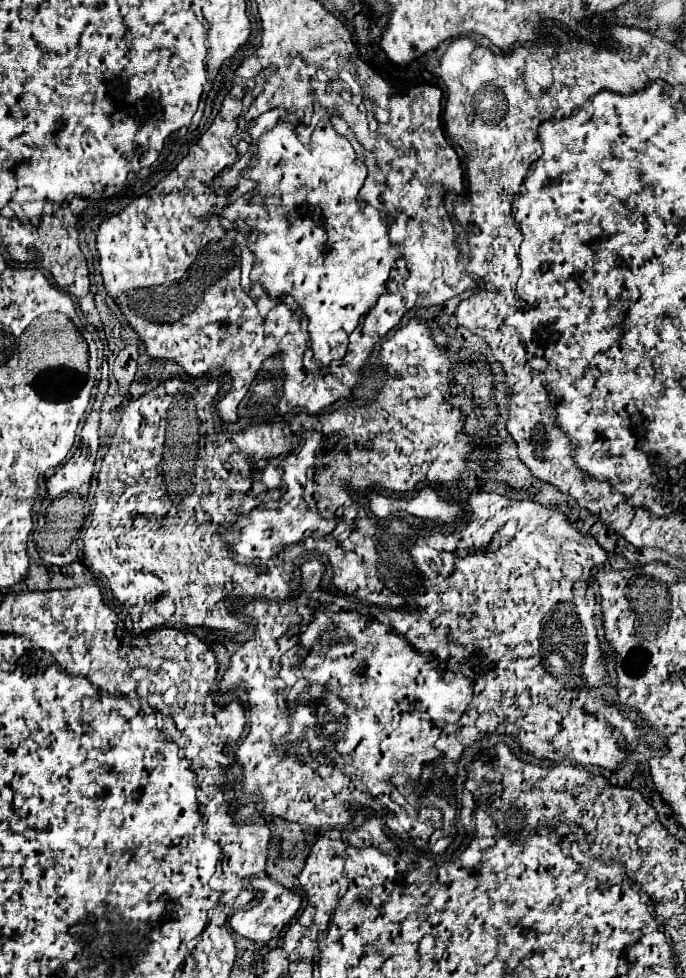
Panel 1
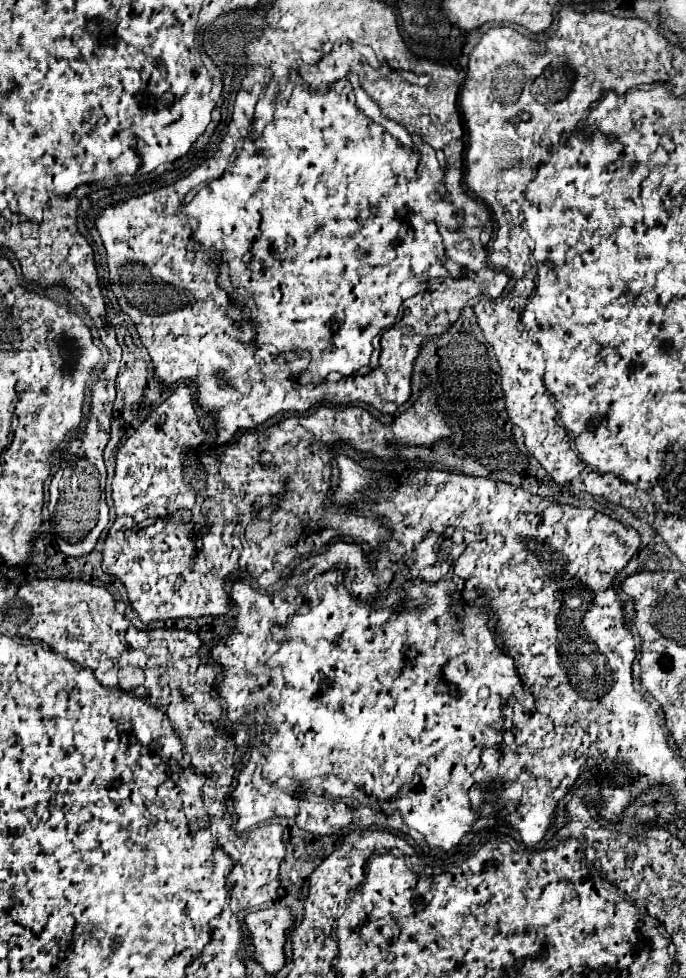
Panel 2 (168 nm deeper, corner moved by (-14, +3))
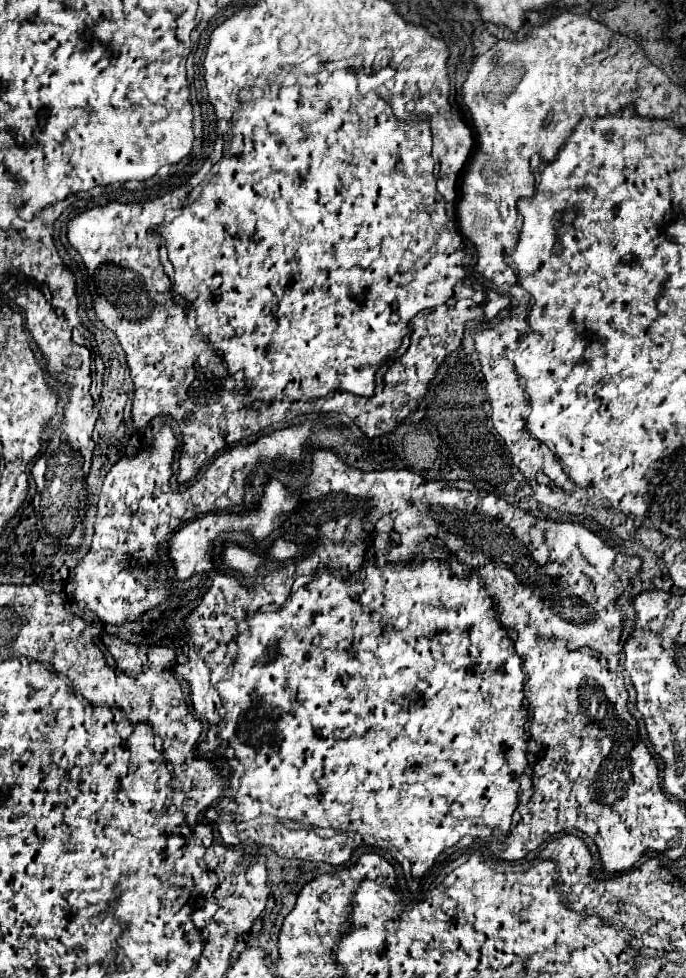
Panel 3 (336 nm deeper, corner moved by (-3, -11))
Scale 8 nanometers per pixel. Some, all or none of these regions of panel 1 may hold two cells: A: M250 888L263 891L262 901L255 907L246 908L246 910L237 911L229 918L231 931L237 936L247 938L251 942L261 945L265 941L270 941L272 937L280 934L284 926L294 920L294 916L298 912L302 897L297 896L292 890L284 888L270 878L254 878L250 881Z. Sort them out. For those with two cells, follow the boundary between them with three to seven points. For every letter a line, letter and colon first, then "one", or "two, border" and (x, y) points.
A: one

